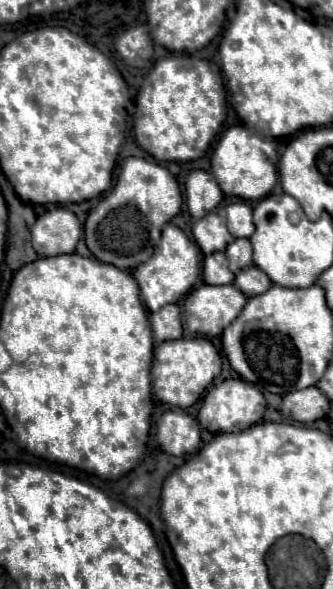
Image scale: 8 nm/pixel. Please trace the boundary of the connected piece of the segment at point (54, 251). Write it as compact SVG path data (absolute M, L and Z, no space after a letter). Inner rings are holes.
M57 206L38 216L32 226L32 246L38 256L58 256L72 254L82 234L82 226L78 218Z

